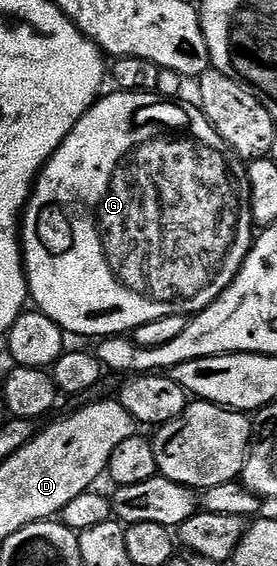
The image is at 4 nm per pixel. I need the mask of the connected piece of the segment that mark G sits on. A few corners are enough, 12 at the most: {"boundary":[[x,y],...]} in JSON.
{"boundary":[[115,90],[38,173],[33,306],[193,317],[256,238],[197,106]]}

